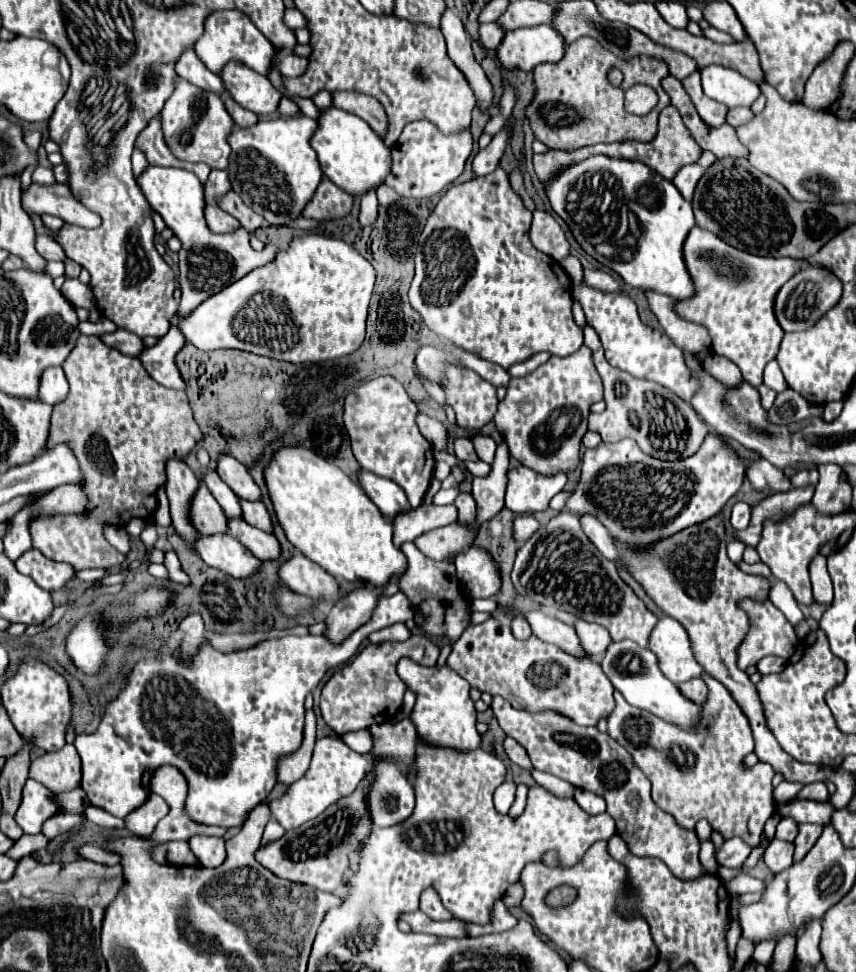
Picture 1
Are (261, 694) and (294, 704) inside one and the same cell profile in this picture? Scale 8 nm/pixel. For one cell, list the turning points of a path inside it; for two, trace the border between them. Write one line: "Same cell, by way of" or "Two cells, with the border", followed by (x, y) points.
Same cell, by way of (278, 695)

